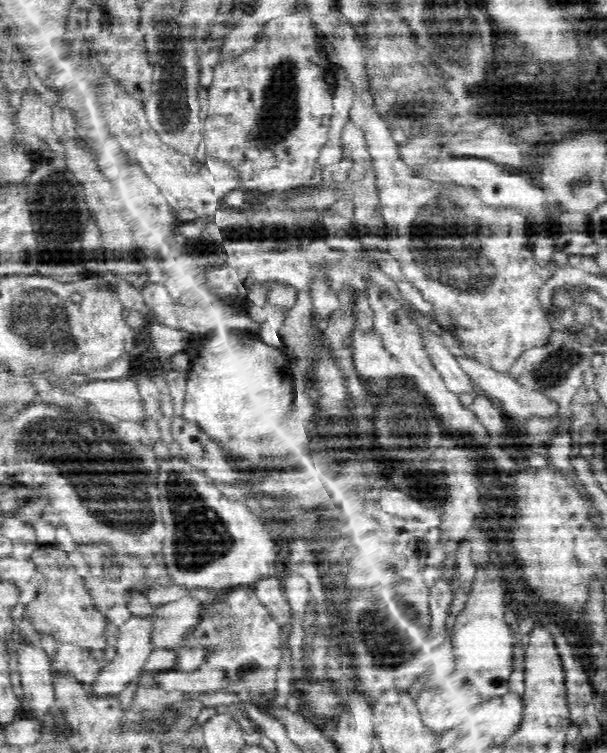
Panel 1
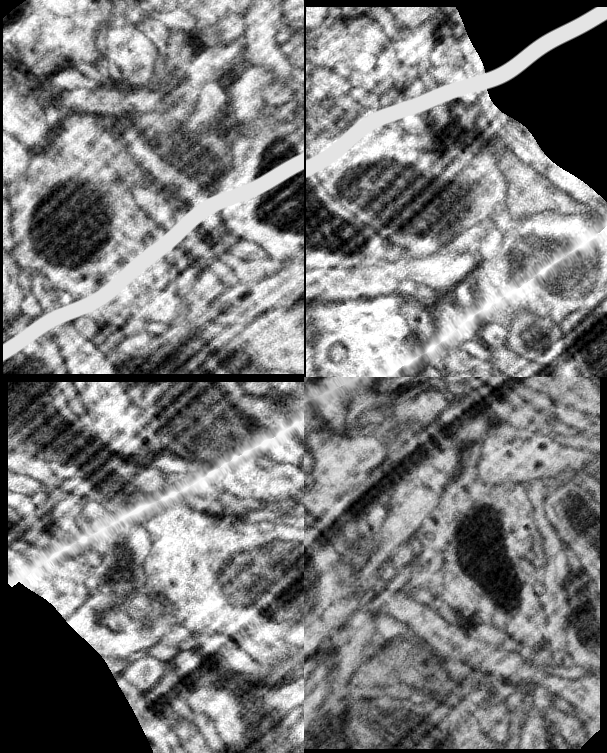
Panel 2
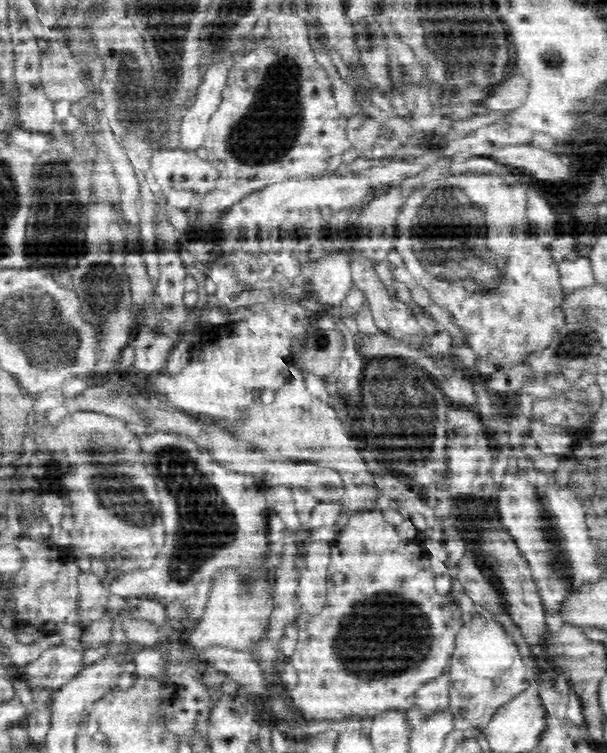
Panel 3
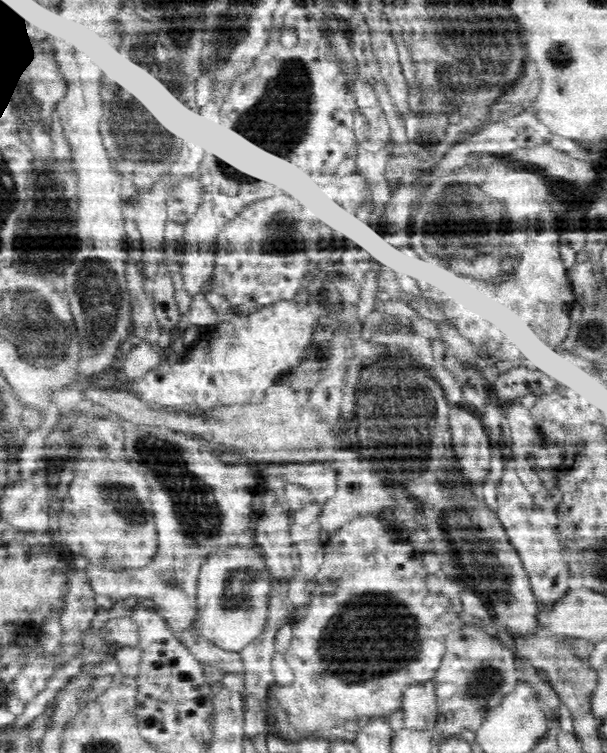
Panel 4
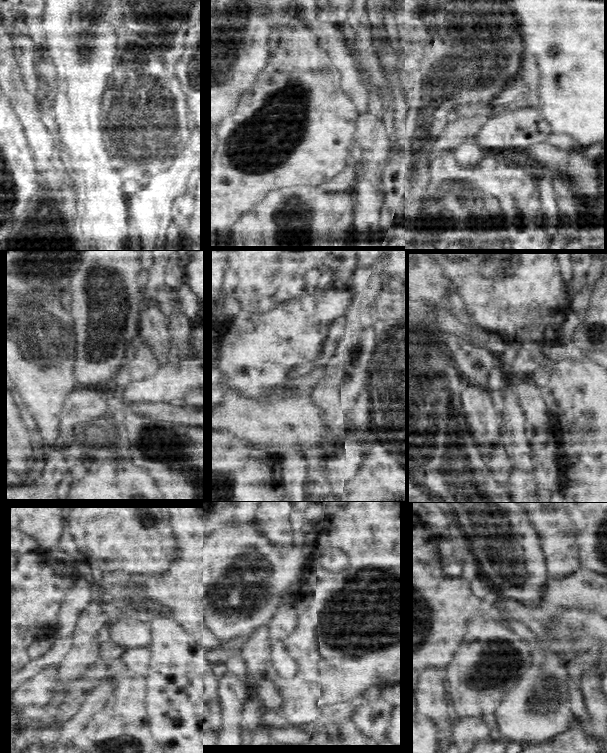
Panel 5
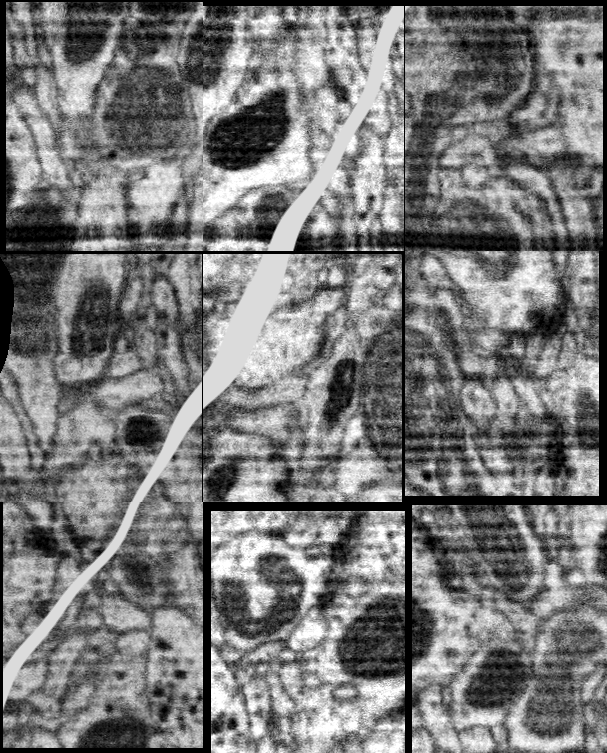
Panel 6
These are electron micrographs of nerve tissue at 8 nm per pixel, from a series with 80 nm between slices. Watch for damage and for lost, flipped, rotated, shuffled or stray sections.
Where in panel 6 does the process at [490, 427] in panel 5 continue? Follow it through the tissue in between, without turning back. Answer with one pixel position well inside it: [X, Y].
[477, 402]

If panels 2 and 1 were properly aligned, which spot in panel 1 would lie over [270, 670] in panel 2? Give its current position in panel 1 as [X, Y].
[518, 185]

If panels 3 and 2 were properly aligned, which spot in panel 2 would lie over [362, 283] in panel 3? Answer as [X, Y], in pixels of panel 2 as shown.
[311, 480]

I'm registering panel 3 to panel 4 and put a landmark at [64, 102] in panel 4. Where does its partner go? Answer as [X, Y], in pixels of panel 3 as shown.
[73, 101]

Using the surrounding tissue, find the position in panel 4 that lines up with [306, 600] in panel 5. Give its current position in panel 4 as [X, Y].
[306, 610]

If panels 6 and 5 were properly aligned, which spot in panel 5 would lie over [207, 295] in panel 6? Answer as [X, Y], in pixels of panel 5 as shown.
[233, 306]

